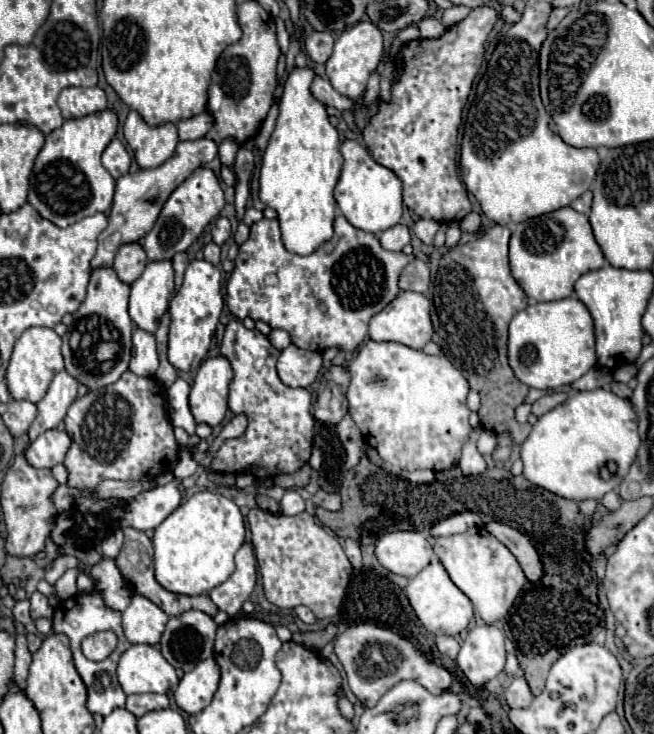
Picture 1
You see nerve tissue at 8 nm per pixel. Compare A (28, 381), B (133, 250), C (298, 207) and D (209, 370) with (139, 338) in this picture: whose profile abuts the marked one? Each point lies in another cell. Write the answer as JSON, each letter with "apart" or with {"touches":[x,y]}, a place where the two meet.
{"A":"apart","B":"apart","C":"apart","D":"apart"}

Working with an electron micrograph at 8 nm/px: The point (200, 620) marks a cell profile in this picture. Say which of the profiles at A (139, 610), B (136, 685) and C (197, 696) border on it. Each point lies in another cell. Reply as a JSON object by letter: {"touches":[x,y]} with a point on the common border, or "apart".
{"A":{"touches":[164,631]},"B":{"touches":[166,658]},"C":{"touches":[198,663]}}

